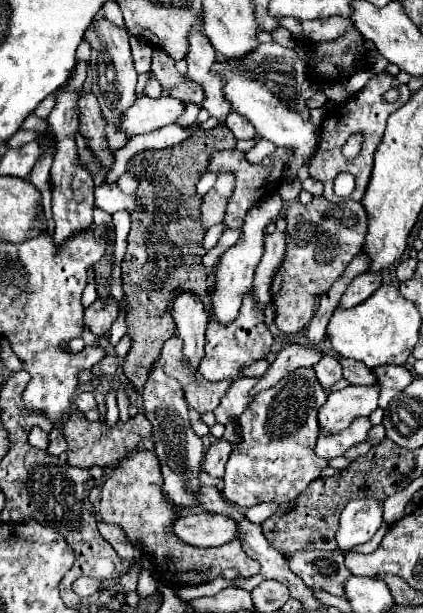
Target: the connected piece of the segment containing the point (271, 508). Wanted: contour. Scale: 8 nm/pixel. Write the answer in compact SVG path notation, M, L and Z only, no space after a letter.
M260 503L248 509L245 517L254 524L261 525L268 517L270 513L276 511L276 503Z

